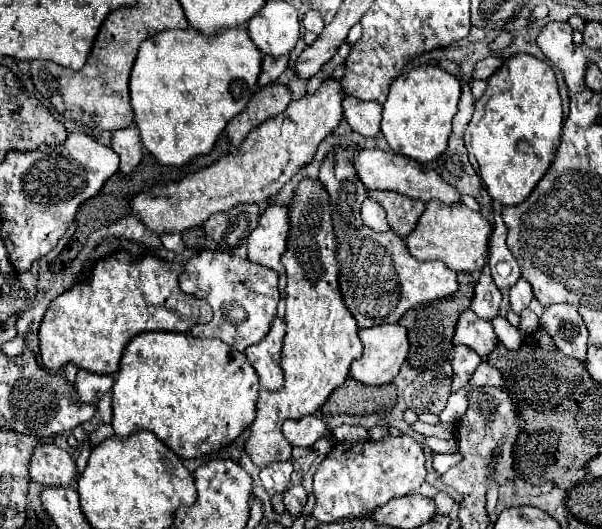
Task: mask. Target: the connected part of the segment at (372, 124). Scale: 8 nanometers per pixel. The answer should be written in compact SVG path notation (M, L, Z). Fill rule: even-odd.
M347 96L343 100L343 108L345 108L345 120L349 122L349 126L363 134L365 138L375 138L379 136L381 128L381 106L377 102L363 102L357 100L353 96Z

